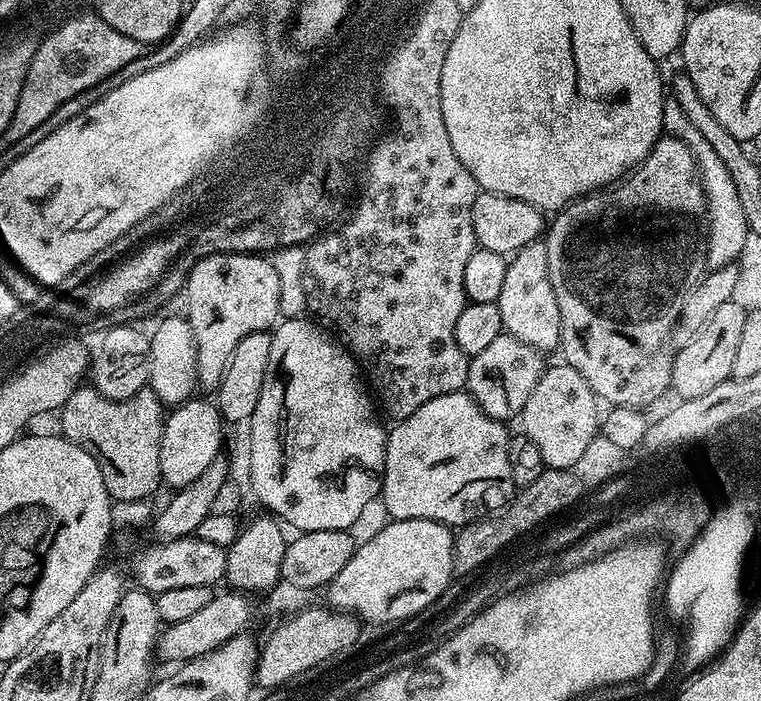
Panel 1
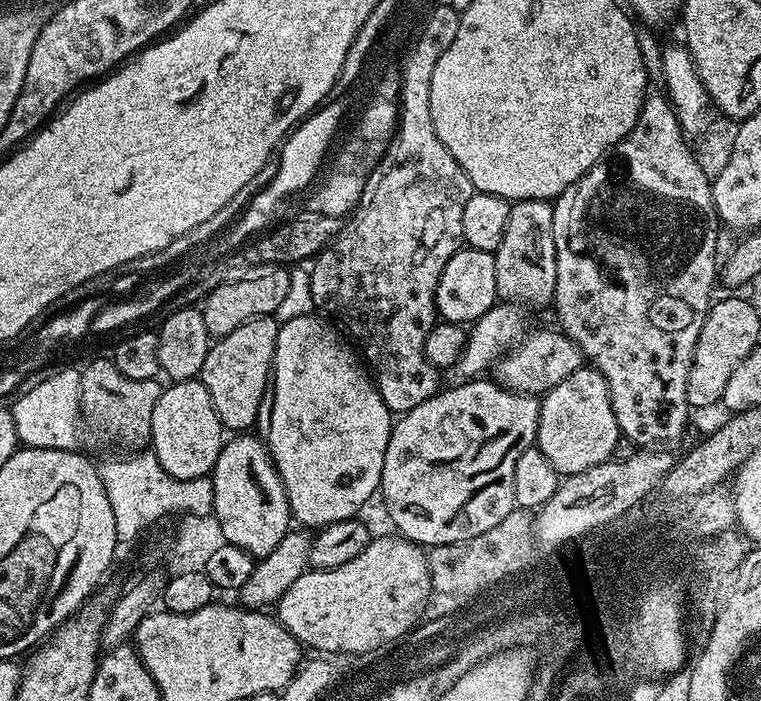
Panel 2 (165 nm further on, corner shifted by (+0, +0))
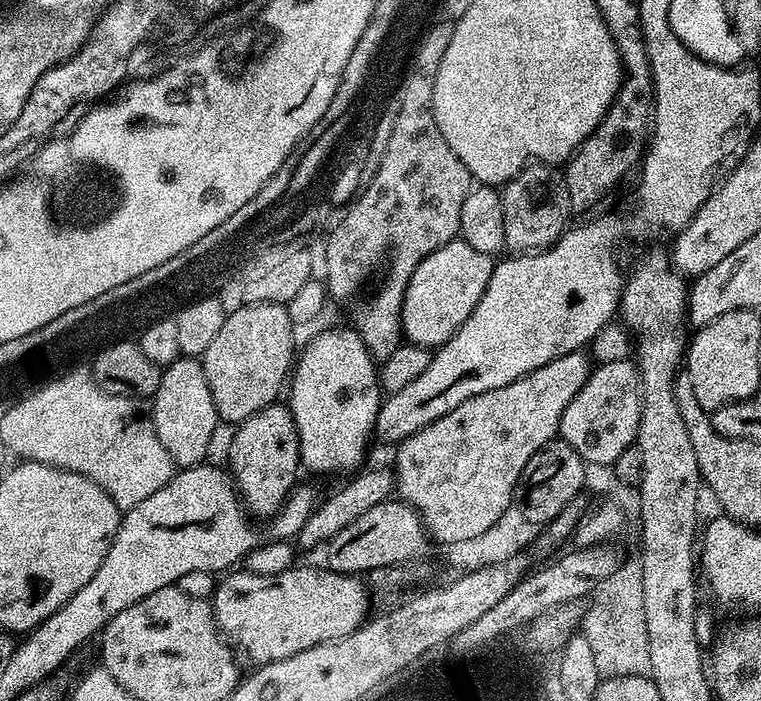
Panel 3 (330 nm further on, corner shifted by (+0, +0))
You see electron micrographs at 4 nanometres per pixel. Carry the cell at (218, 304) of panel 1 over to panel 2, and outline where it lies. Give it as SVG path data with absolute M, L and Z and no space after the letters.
M258 264L243 269L235 278L228 278L204 296L202 311L209 337L219 338L238 330L255 316L272 316L282 305L290 288L289 269L279 264Z

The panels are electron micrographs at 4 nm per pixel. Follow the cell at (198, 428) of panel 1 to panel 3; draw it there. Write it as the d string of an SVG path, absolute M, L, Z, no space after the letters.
M181 358L161 371L158 390L151 397L150 415L158 434L158 442L166 446L173 465L177 469L194 468L205 463L212 435L216 432L218 417L210 398L210 386L206 382L203 363L196 358Z

